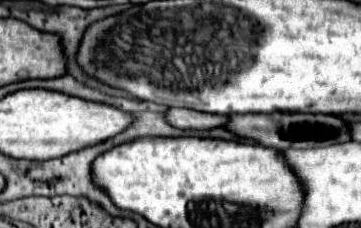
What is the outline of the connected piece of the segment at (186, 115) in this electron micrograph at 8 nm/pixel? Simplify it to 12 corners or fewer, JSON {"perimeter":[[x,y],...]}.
{"perimeter":[[167,110],[165,118],[179,130],[211,130],[227,116],[197,110]]}

